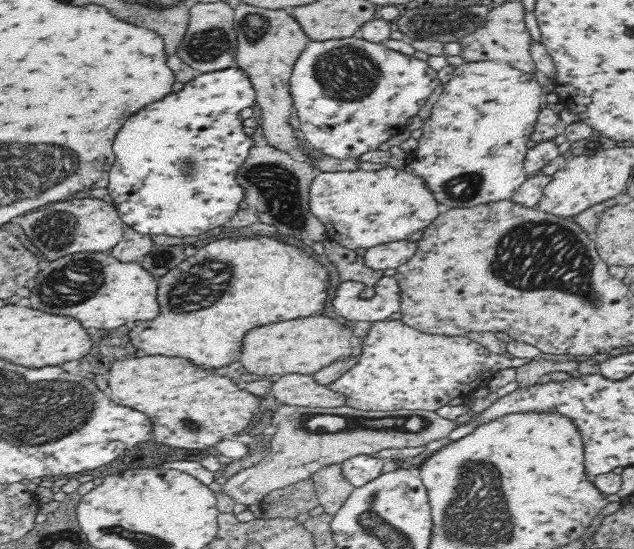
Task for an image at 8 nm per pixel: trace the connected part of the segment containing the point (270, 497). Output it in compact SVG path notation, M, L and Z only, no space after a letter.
M306 479L267 493L260 502L264 518L296 518L302 513L308 513L319 505L315 489L312 479Z

